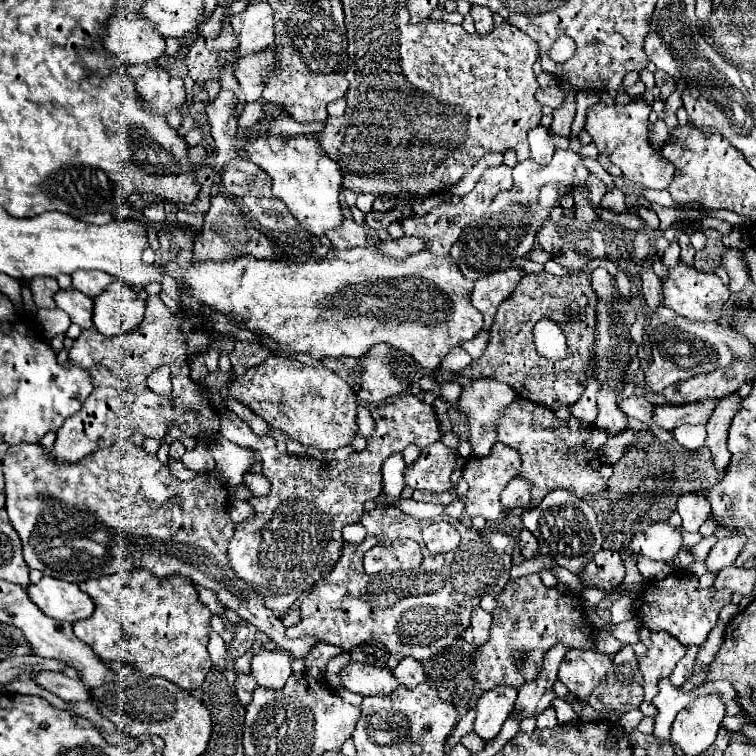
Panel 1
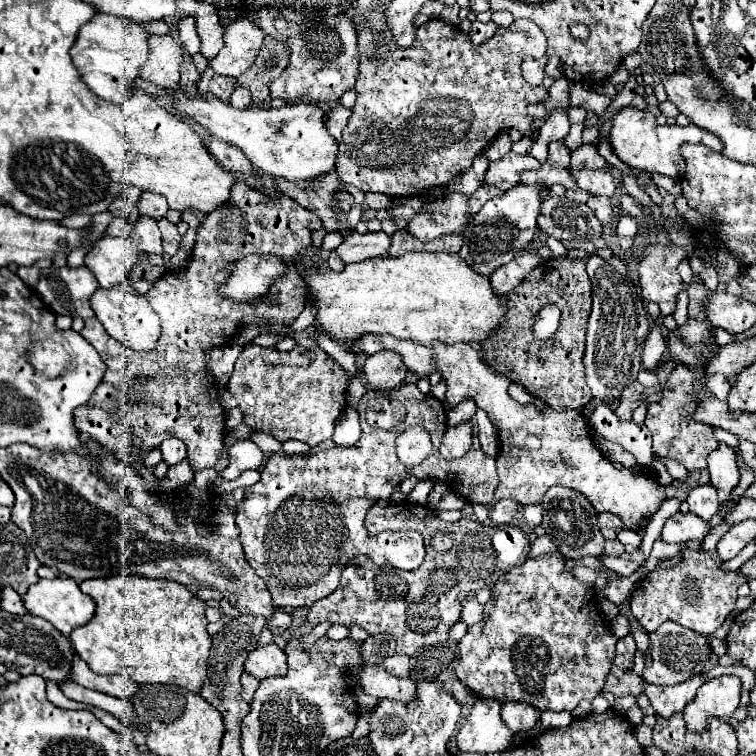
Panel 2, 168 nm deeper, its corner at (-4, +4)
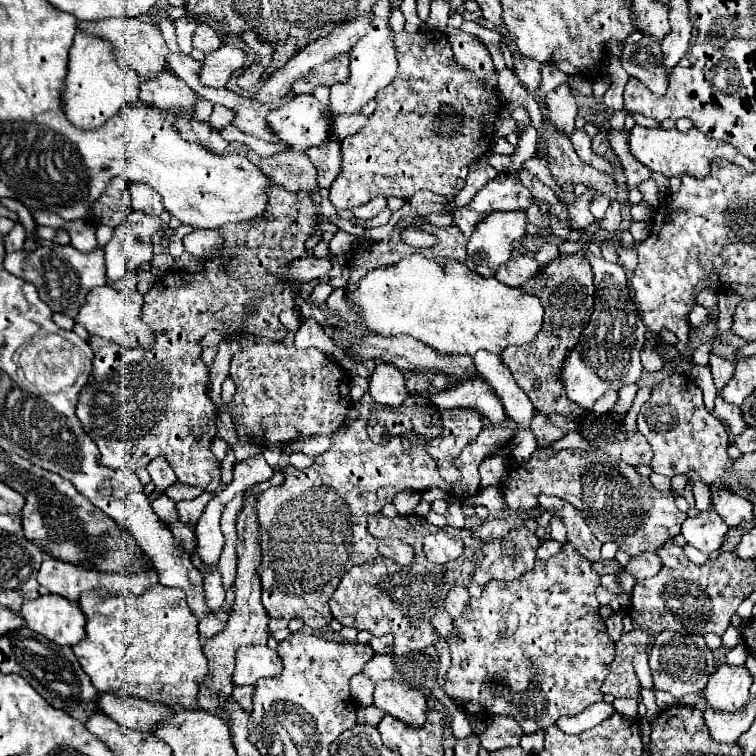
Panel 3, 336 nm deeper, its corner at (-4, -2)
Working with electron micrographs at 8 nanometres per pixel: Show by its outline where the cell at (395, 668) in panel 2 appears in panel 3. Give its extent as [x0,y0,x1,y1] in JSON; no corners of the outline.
[362,656,396,682]

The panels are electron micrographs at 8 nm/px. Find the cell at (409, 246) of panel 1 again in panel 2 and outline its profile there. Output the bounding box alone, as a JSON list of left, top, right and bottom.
[336,232,390,264]

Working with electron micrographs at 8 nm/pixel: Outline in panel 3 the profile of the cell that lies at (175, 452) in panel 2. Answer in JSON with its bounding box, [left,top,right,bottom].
[146,458,176,492]

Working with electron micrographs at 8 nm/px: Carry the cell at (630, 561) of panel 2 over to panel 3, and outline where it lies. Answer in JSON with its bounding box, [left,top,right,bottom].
[624,552,662,580]

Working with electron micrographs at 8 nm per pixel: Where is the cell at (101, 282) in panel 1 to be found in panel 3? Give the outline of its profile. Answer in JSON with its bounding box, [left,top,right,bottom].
[104,212,160,284]

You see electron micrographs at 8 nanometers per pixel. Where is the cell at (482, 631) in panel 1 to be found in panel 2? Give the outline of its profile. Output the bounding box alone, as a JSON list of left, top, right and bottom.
[462,594,484,624]

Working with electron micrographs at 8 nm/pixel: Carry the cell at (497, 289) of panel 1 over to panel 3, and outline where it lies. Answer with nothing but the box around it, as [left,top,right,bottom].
[496,256,540,286]

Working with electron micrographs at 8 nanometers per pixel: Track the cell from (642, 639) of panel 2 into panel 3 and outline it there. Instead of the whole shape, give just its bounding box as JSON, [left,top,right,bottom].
[634,652,652,690]

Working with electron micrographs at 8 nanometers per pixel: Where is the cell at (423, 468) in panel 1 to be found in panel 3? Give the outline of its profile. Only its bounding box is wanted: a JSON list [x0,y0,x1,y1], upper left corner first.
[434,408,482,464]

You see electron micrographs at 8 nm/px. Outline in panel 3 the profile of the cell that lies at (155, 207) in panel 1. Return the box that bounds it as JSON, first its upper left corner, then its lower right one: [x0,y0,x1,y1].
[130,182,164,216]

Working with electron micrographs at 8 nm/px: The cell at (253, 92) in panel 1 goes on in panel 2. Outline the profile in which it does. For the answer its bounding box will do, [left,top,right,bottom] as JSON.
[228,86,252,108]

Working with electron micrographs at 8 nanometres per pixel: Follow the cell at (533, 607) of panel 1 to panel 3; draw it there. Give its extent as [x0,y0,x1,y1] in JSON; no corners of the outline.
[446,544,614,734]

